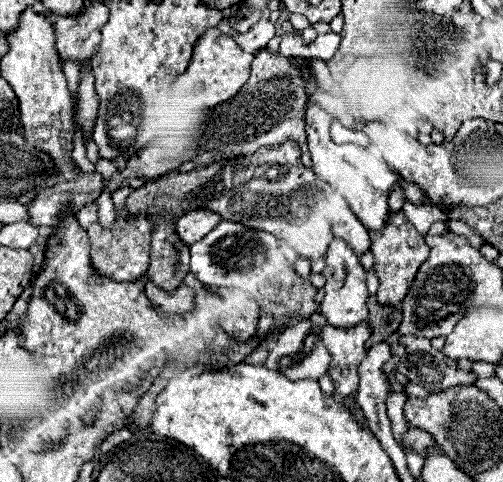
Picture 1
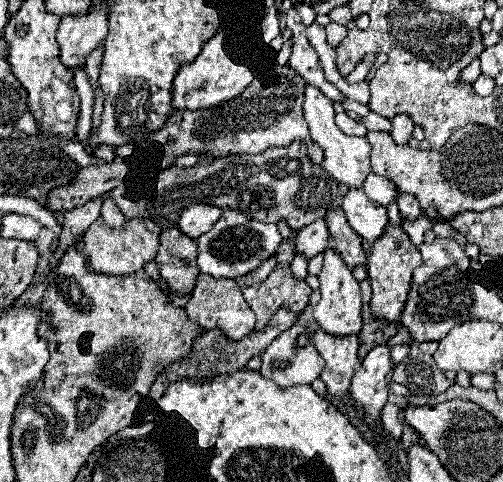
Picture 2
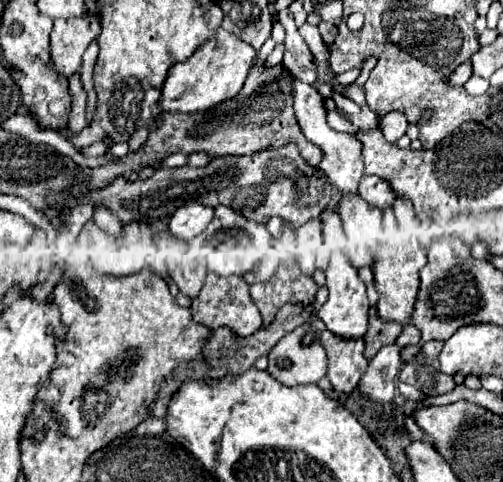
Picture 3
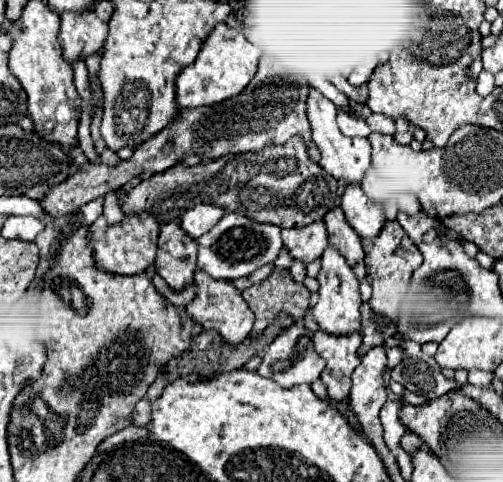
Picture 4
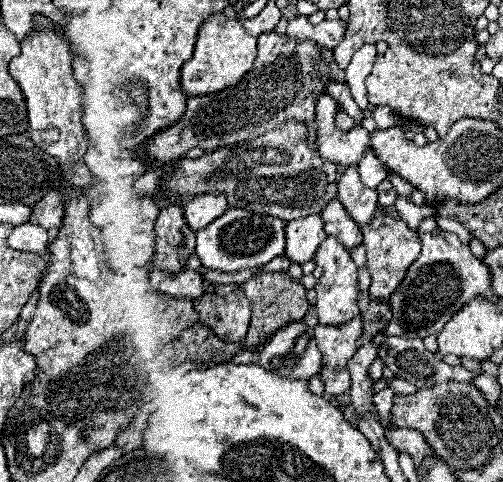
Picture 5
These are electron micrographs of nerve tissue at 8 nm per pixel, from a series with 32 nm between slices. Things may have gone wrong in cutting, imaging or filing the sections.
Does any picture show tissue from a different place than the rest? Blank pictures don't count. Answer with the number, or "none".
none

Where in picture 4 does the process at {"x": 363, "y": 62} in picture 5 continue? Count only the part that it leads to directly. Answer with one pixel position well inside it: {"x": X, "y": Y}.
{"x": 361, "y": 74}

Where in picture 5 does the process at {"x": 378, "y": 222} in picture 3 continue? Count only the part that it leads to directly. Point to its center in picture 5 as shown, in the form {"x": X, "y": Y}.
{"x": 361, "y": 202}

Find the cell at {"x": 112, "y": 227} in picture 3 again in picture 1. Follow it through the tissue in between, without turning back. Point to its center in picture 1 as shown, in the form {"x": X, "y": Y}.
{"x": 107, "y": 210}

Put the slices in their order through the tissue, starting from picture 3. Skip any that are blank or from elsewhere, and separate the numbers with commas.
3, 2, 4, 1, 5

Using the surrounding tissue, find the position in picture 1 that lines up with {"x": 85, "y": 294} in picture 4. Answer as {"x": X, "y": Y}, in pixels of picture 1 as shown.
{"x": 78, "y": 300}

